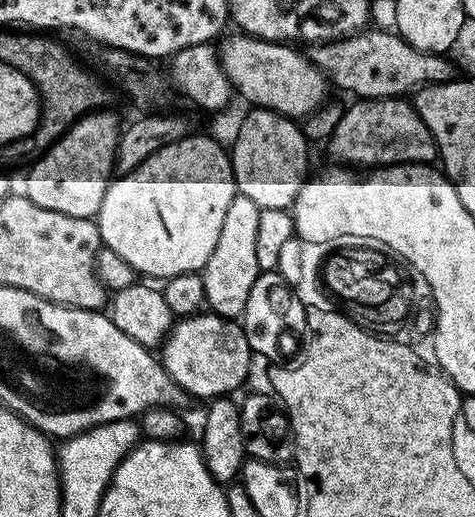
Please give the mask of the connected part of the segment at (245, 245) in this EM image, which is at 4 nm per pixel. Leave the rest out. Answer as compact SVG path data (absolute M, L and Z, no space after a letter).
M236 194L227 207L227 216L223 216L223 229L219 232L219 240L215 240L215 252L211 252L205 269L200 271L205 289L205 306L221 318L237 320L242 317L251 288L255 285L257 275L262 272L255 256L261 211L255 200L247 200L247 196Z

